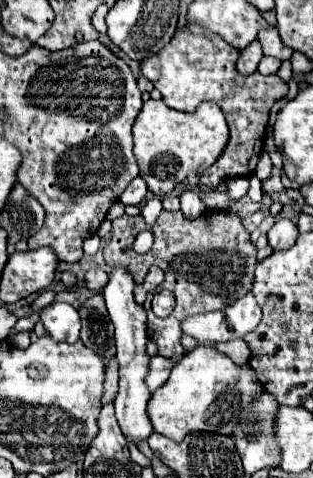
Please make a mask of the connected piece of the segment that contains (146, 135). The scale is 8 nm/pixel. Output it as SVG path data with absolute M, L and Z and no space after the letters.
M149 99L133 125L135 157L139 163L139 175L155 195L167 195L175 185L185 183L197 187L201 173L211 167L223 153L229 141L229 127L225 115L217 105L201 103L195 113L179 113L167 107L163 101Z

